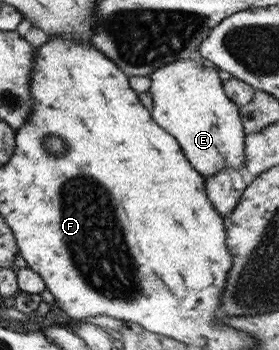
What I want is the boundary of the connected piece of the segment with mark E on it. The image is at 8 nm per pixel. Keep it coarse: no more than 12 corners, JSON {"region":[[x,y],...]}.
{"region":[[196,56],[149,76],[151,119],[204,179],[245,163],[238,107]]}

